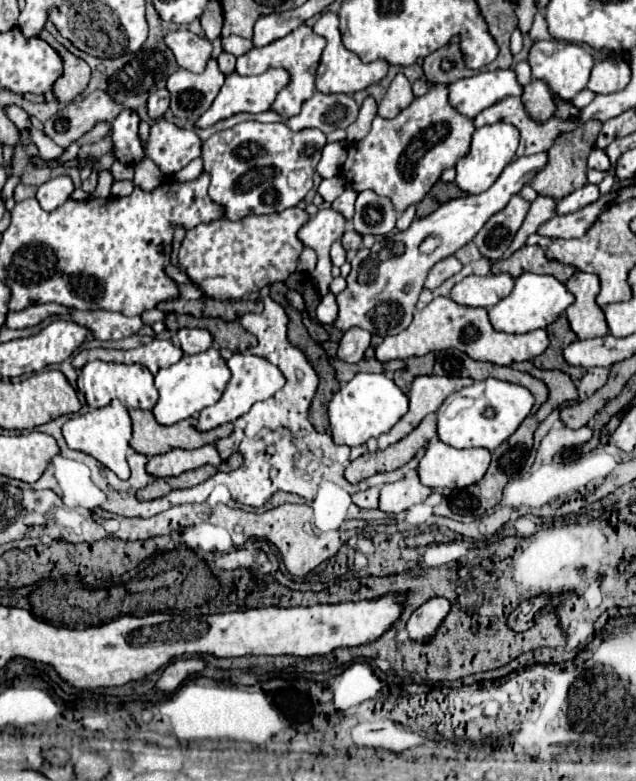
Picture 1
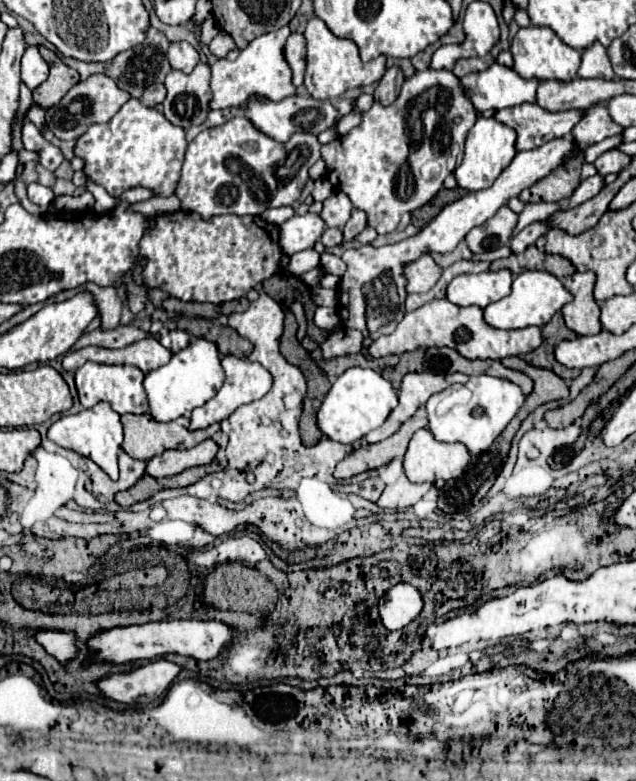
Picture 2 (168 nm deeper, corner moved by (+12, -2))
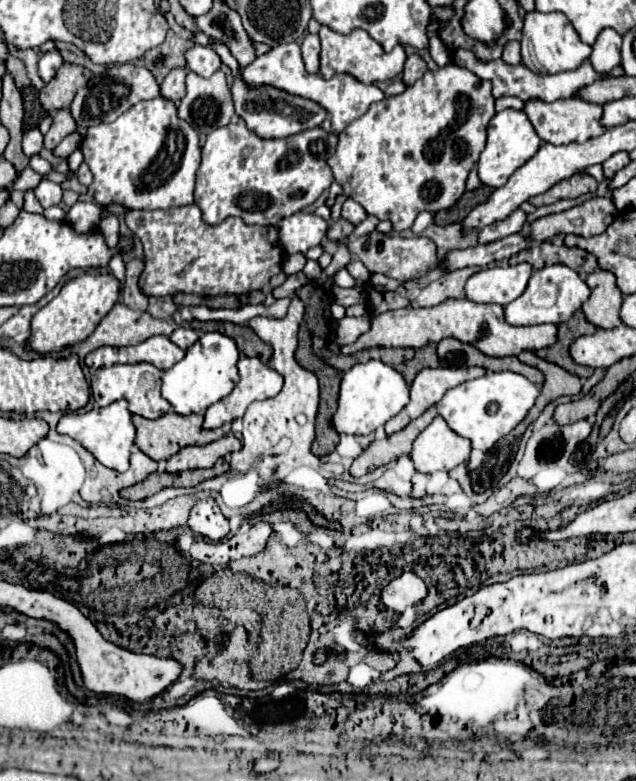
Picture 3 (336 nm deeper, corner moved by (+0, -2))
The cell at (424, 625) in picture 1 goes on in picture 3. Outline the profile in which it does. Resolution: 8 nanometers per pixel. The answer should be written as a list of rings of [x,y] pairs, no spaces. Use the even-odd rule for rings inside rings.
[[[403,573],[393,579],[381,593],[381,601],[395,613],[403,613],[405,609],[421,603],[427,597],[427,585],[415,573]]]

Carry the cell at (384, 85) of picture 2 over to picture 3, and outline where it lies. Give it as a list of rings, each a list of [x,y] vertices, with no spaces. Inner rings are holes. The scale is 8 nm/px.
[[[411,55],[405,61],[405,69],[403,69],[403,83],[409,87],[411,83],[415,83],[419,77],[423,77],[423,73],[427,71],[425,61],[419,55]]]

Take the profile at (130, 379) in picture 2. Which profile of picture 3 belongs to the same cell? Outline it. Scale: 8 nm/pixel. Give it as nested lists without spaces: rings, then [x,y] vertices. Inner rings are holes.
[[[135,363],[135,365],[111,365],[101,367],[91,377],[91,391],[93,399],[99,407],[105,407],[117,399],[125,399],[129,403],[129,411],[135,415],[143,415],[147,419],[157,419],[171,411],[171,405],[161,397],[161,375],[163,371],[151,363]]]

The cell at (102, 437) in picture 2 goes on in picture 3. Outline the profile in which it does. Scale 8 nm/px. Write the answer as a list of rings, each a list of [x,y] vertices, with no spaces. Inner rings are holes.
[[[125,399],[115,401],[107,407],[95,407],[89,413],[65,413],[57,425],[57,431],[79,441],[105,467],[115,471],[129,469],[129,449],[135,441],[135,427]]]

